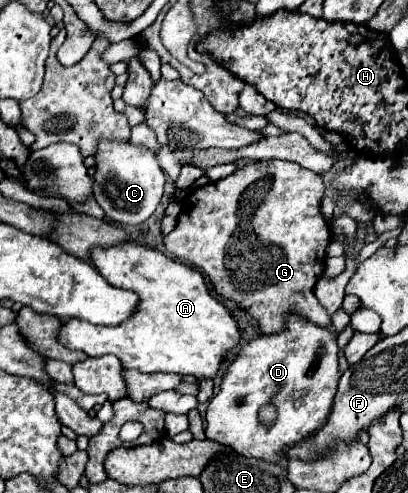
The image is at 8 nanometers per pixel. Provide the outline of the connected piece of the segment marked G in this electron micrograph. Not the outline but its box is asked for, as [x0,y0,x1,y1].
[164,160,336,334]

